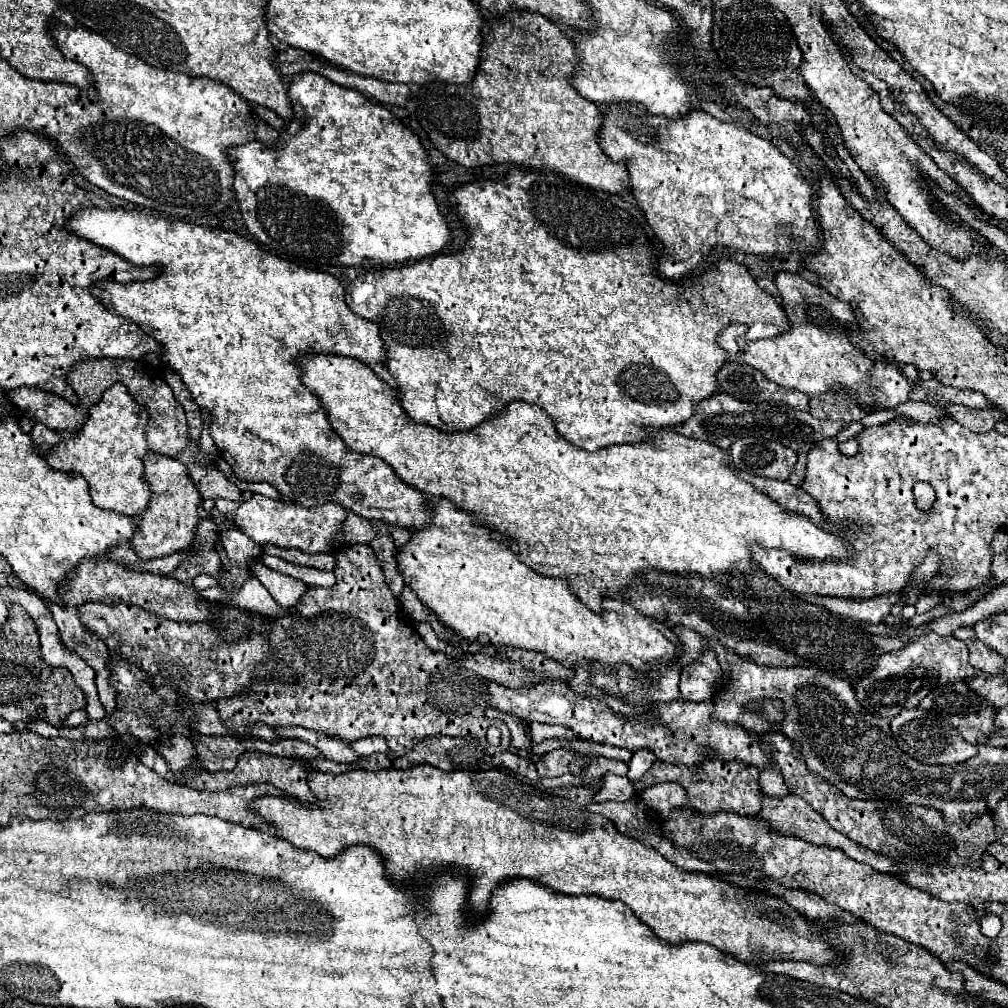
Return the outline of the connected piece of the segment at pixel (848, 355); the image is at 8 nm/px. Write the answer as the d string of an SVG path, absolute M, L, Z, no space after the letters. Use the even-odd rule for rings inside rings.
M780 272L774 278L776 288L782 294L782 306L792 320L792 330L770 340L744 340L744 326L730 324L718 336L718 344L728 352L730 360L758 368L768 380L784 388L800 390L808 396L820 396L836 386L850 390L858 396L860 408L866 412L896 408L910 400L914 384L904 376L898 364L886 362L880 354L872 354L862 344L856 344L856 336L862 330L856 324L856 314L848 302L838 300L818 284L808 282L800 274Z

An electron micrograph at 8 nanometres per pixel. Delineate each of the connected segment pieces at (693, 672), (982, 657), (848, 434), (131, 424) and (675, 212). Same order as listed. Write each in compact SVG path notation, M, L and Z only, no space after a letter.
M712 650L704 652L698 662L682 668L682 678L680 678L682 698L692 702L710 700L716 684L720 682L720 676L722 672L720 672L716 654Z
M958 628L958 632L954 636L966 642L966 646L970 650L970 662L976 670L980 668L988 674L998 674L1002 670L1004 658L998 652L992 652L992 648L984 646L984 642L976 640L976 634L972 628Z
M850 422L850 424L844 424L844 428L842 428L842 432L838 434L836 437L838 443L845 442L850 438L854 438L854 436L858 436L860 432L864 430L864 426L860 424L860 422Z
M124 384L108 388L98 404L90 408L90 418L76 438L64 440L54 446L44 460L62 472L74 472L88 480L92 502L104 510L116 510L126 516L138 516L148 506L152 494L148 480L144 480L144 454L148 454L146 442L148 410L138 406Z
M612 106L606 108L600 146L614 162L626 162L632 194L656 238L660 238L664 246L660 274L668 280L692 276L710 260L718 246L740 248L742 252L756 256L782 256L796 250L810 252L820 244L812 210L810 180L806 180L796 164L772 142L722 122L708 112L692 110L684 118L668 120L664 116L650 116L640 106Z

